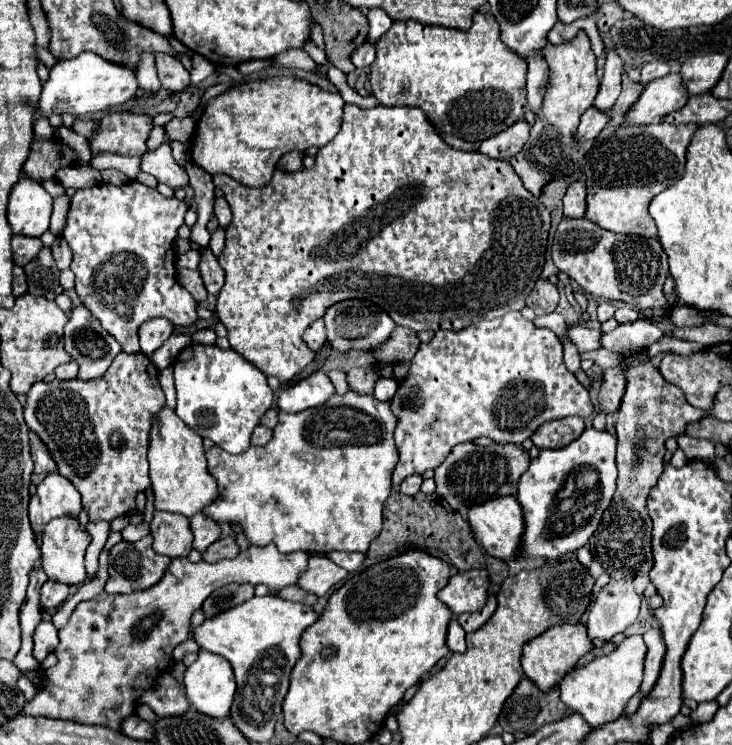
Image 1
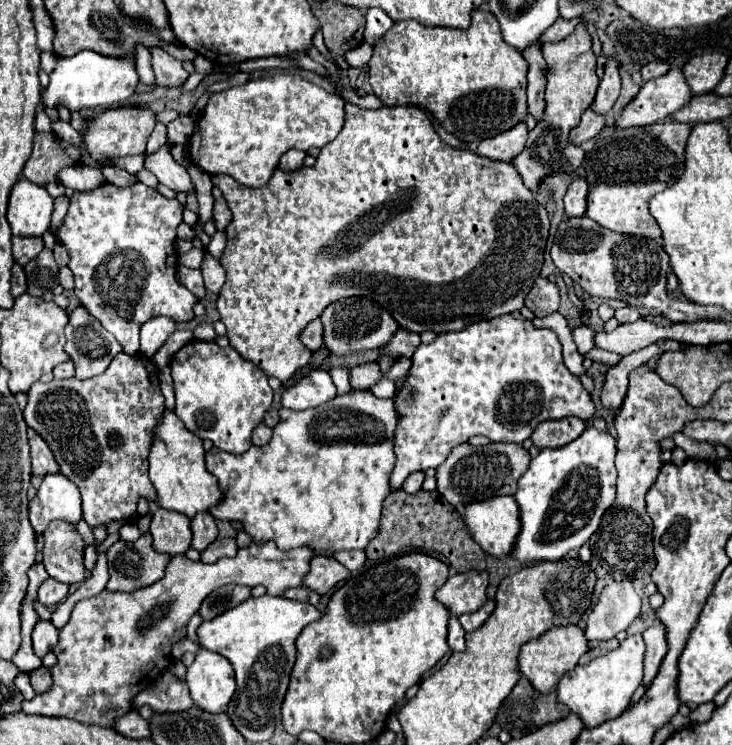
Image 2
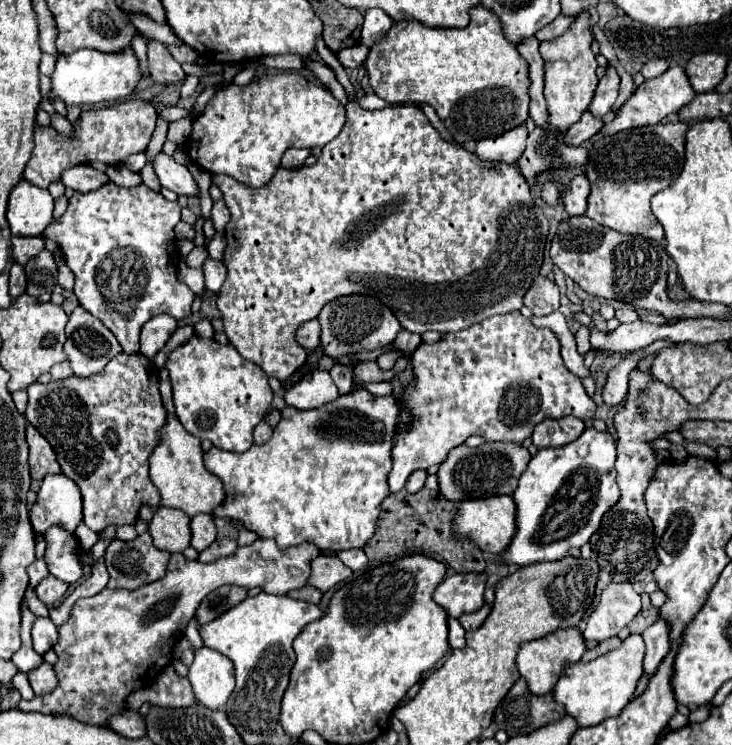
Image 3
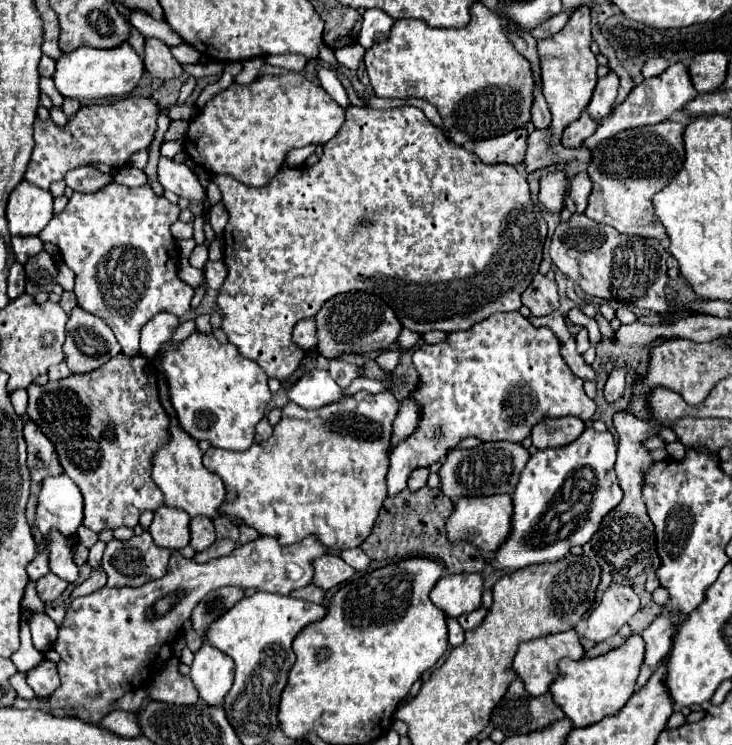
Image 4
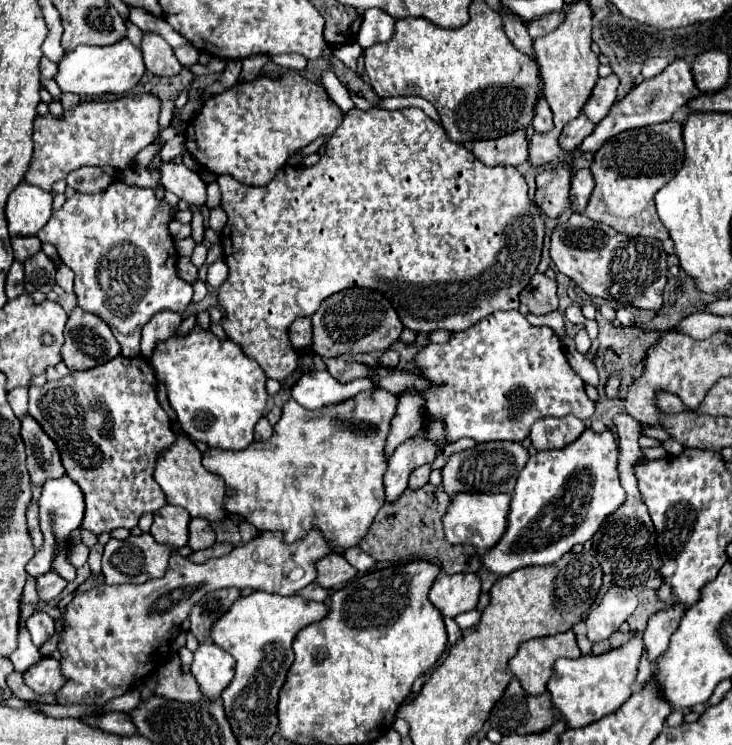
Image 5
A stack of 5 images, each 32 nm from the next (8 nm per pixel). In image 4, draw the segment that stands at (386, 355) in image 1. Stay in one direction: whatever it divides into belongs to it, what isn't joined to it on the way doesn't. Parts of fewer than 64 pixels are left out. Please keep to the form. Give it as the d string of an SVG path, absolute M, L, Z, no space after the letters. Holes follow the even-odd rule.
M404 328L404 330L400 332L400 336L398 336L398 344L400 344L402 348L414 348L414 346L418 344L418 338L420 338L420 336L418 336L416 332Z

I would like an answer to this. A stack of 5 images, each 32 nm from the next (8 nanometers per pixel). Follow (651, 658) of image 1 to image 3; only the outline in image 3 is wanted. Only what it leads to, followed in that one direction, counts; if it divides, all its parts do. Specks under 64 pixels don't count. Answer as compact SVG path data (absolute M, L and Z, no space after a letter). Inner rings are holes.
M658 618L652 626L648 626L642 632L642 638L646 642L644 670L648 672L648 676L652 676L656 666L670 652L670 626L668 626L668 622L664 618Z

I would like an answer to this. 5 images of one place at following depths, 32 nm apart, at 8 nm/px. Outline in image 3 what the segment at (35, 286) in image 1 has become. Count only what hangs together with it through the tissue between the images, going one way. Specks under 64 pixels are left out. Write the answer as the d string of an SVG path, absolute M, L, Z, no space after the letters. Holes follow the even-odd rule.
M42 250L38 256L30 258L28 264L24 266L26 278L28 278L28 288L26 294L30 296L40 296L44 292L52 292L56 286L56 276L58 276L58 266L54 262L54 256L48 250Z

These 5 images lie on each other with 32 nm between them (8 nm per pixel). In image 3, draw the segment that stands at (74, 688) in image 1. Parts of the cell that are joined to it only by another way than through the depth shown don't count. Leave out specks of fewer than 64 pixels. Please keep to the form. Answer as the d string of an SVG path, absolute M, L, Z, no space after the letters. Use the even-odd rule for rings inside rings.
M258 538L256 542L238 548L232 556L226 556L208 564L186 560L182 554L172 554L166 576L156 582L144 584L138 590L104 588L102 592L94 596L76 600L72 606L70 618L58 628L60 638L54 646L54 652L58 654L58 662L54 666L56 676L58 676L56 690L46 696L34 696L32 700L20 700L18 708L26 712L42 712L42 714L68 714L86 724L104 726L112 714L124 710L124 698L130 692L144 688L148 682L148 676L158 674L172 660L172 648L176 640L184 634L186 624L192 620L200 600L208 592L224 584L234 584L242 588L262 588L268 594L288 594L294 588L306 586L310 578L310 562L320 554L322 554L320 548L314 546L312 542L302 542L292 548L278 548L276 540L266 540L266 538L264 540ZM290 566L300 568L300 576L290 576Z

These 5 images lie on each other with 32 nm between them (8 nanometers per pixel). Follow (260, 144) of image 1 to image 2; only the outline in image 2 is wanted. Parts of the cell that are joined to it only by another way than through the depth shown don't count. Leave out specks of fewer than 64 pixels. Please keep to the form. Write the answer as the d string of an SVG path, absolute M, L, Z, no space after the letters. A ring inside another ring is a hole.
M274 74L214 94L196 122L196 160L208 174L228 174L236 182L262 188L280 156L290 150L322 148L344 126L344 100L304 80L300 74Z

